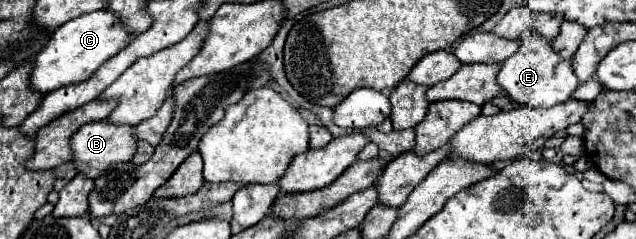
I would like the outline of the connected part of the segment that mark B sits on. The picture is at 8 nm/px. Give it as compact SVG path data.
M106 119L86 123L72 137L72 151L74 151L76 169L80 173L88 175L90 179L96 179L102 173L112 171L118 163L132 161L132 157L136 153L136 145L138 145L138 137L136 137L134 125L114 125Z

